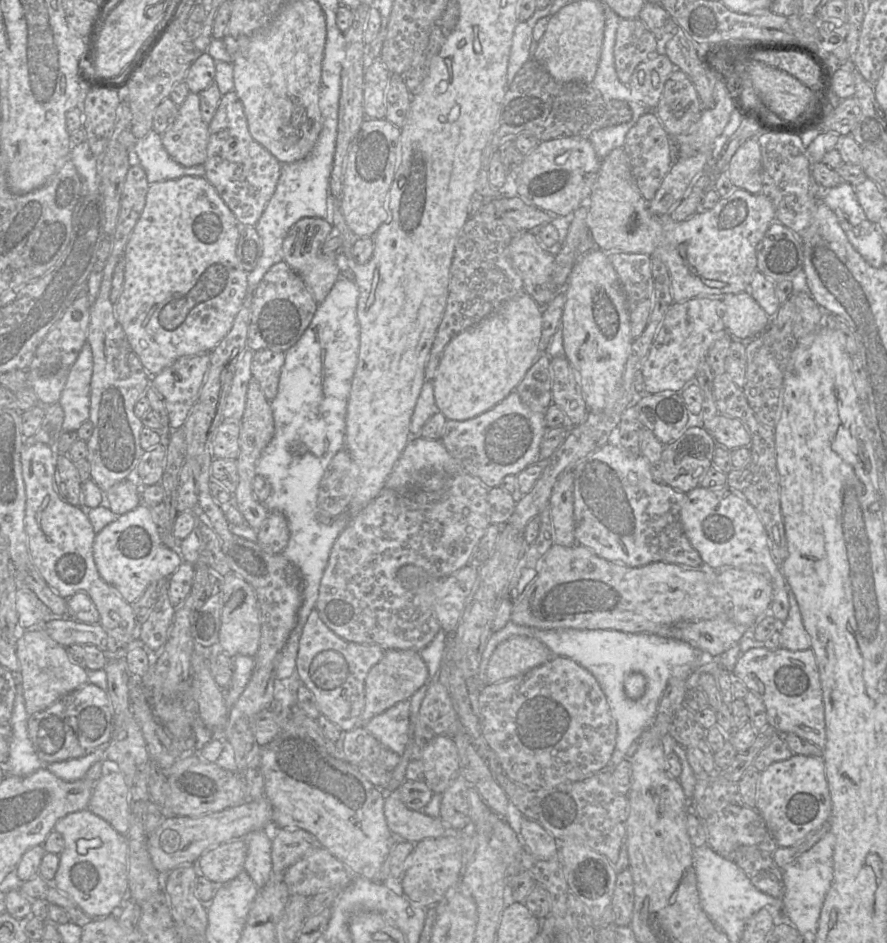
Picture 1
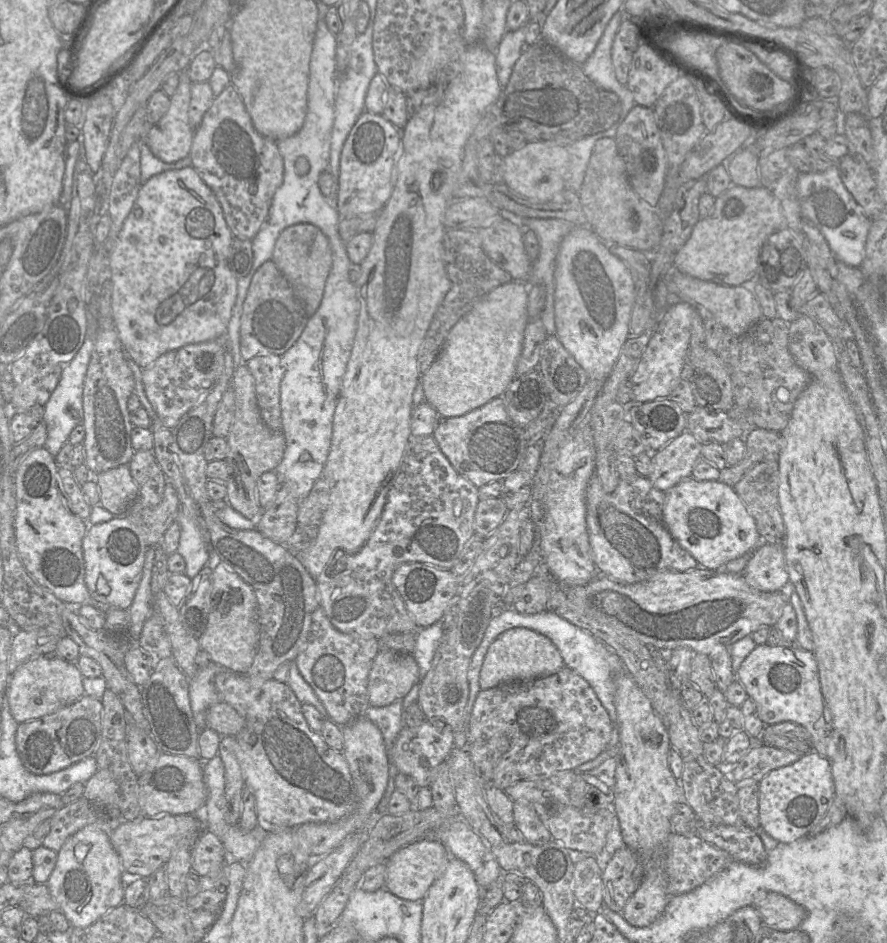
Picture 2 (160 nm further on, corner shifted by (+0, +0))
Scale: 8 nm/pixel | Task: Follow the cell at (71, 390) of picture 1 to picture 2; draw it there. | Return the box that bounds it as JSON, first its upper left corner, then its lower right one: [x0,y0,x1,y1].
[43,320,94,457]

